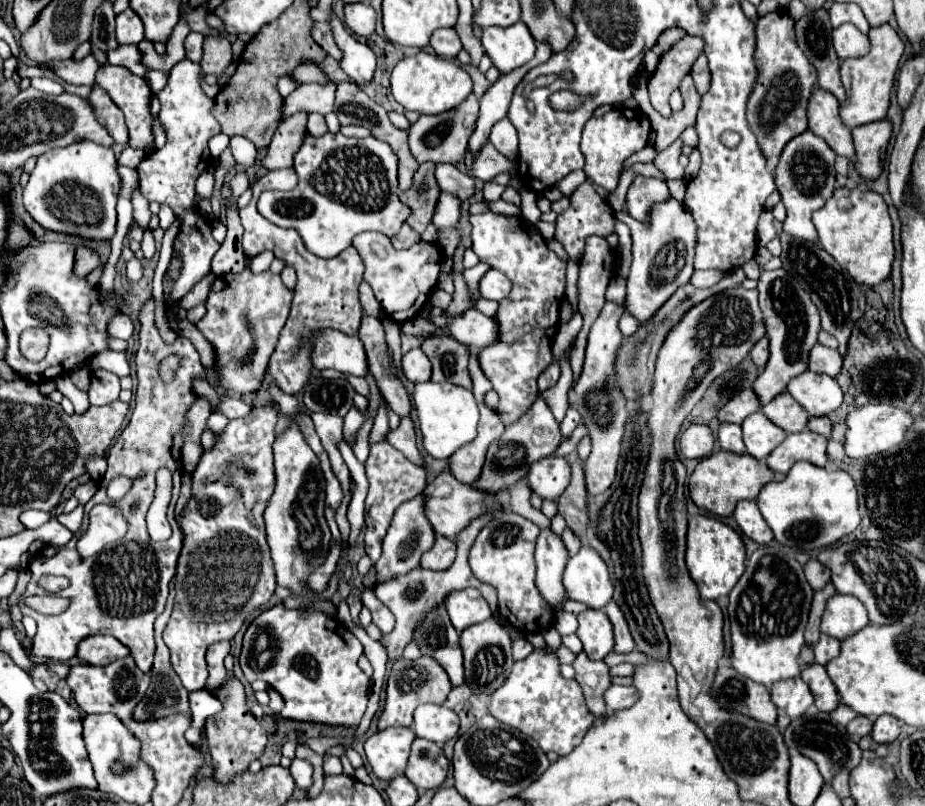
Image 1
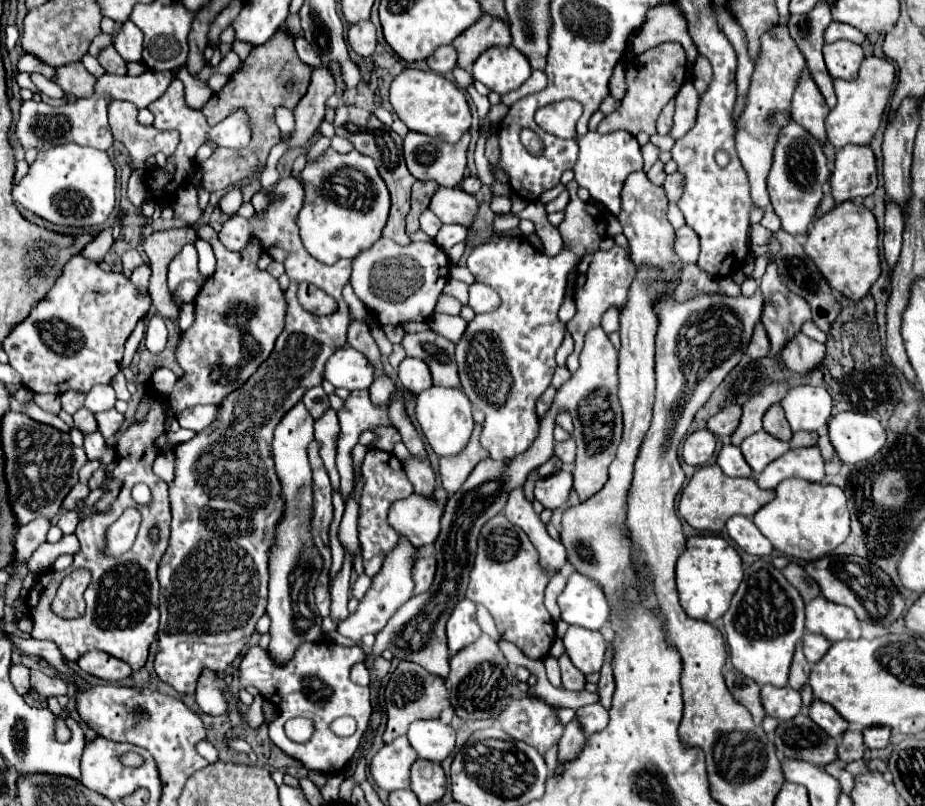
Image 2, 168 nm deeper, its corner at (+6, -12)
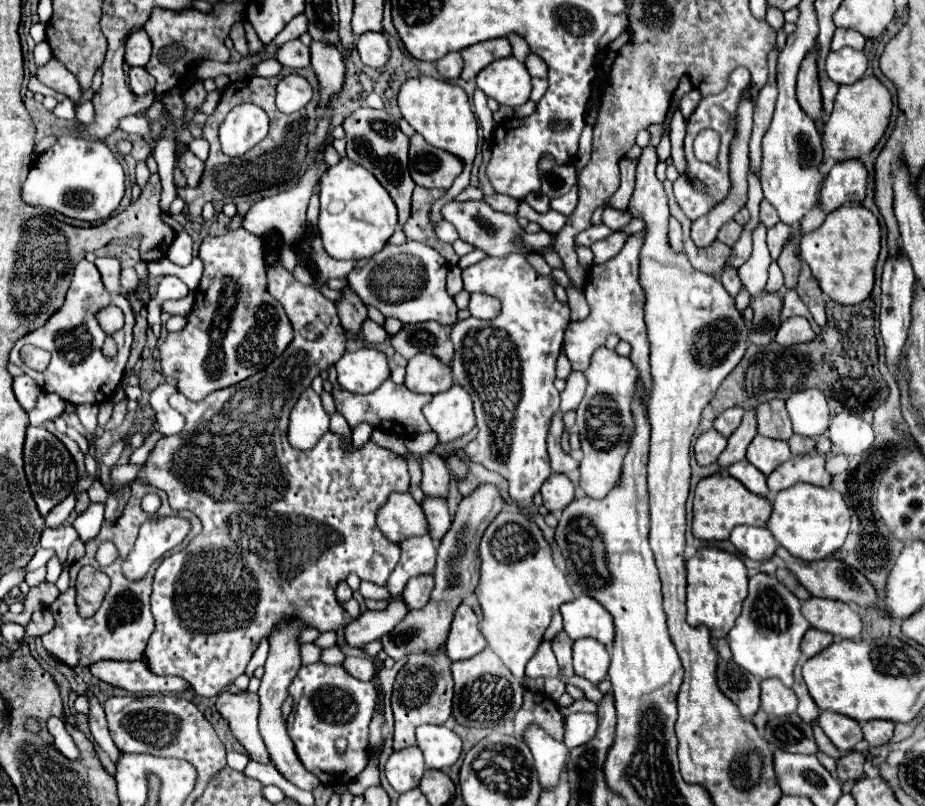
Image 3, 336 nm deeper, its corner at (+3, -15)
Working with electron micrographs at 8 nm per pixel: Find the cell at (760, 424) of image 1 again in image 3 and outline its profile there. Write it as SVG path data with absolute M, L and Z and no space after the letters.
M755 436L747 448L747 460L759 468L765 476L771 474L779 464L791 458L789 444L783 440L773 440L765 436Z

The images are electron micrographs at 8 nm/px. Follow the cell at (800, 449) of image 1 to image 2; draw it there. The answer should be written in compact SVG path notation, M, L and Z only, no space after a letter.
M804 447L804 449L790 449L772 465L768 465L758 477L756 483L762 489L774 489L780 481L798 477L804 481L822 481L824 479L824 459L818 447Z

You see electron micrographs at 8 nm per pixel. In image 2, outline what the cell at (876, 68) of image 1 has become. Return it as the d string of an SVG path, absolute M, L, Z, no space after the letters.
M868 57L860 65L860 73L854 81L844 81L844 79L834 80L834 90L837 97L836 107L830 111L826 117L826 131L828 131L828 141L840 149L844 145L868 145L874 133L880 127L882 113L888 105L892 85L894 85L894 65L886 59L878 57Z

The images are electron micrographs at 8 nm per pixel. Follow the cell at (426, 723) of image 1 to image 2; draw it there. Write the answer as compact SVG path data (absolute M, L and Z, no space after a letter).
M440 719L414 721L408 729L408 739L422 759L442 763L454 751L454 729Z

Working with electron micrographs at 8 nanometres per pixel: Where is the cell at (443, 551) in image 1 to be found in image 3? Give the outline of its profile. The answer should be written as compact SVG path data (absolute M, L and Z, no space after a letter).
M423 574L423 576L415 576L407 582L405 590L403 590L403 598L407 602L407 606L411 610L415 608L423 608L429 600L429 594L431 594L431 588L433 588L433 576L431 574Z

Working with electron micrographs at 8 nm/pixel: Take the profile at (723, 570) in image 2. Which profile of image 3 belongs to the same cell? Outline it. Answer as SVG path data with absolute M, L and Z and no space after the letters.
M699 548L695 556L687 560L687 622L691 626L705 624L711 632L711 638L715 640L727 636L741 612L745 596L747 596L747 568L739 556L719 548Z

